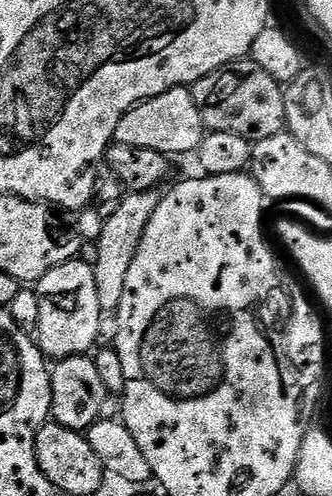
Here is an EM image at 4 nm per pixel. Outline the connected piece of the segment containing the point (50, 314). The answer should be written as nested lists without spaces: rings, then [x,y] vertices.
[[[76,257],[68,263],[62,263],[53,269],[49,269],[49,273],[45,273],[45,277],[41,277],[37,284],[39,292],[37,342],[39,350],[51,361],[68,359],[74,355],[87,355],[96,346],[94,343],[99,339],[99,326],[102,325],[103,319],[105,319],[105,313],[101,309],[101,301],[97,301],[95,268],[90,262],[82,263],[81,260],[82,258]]]

